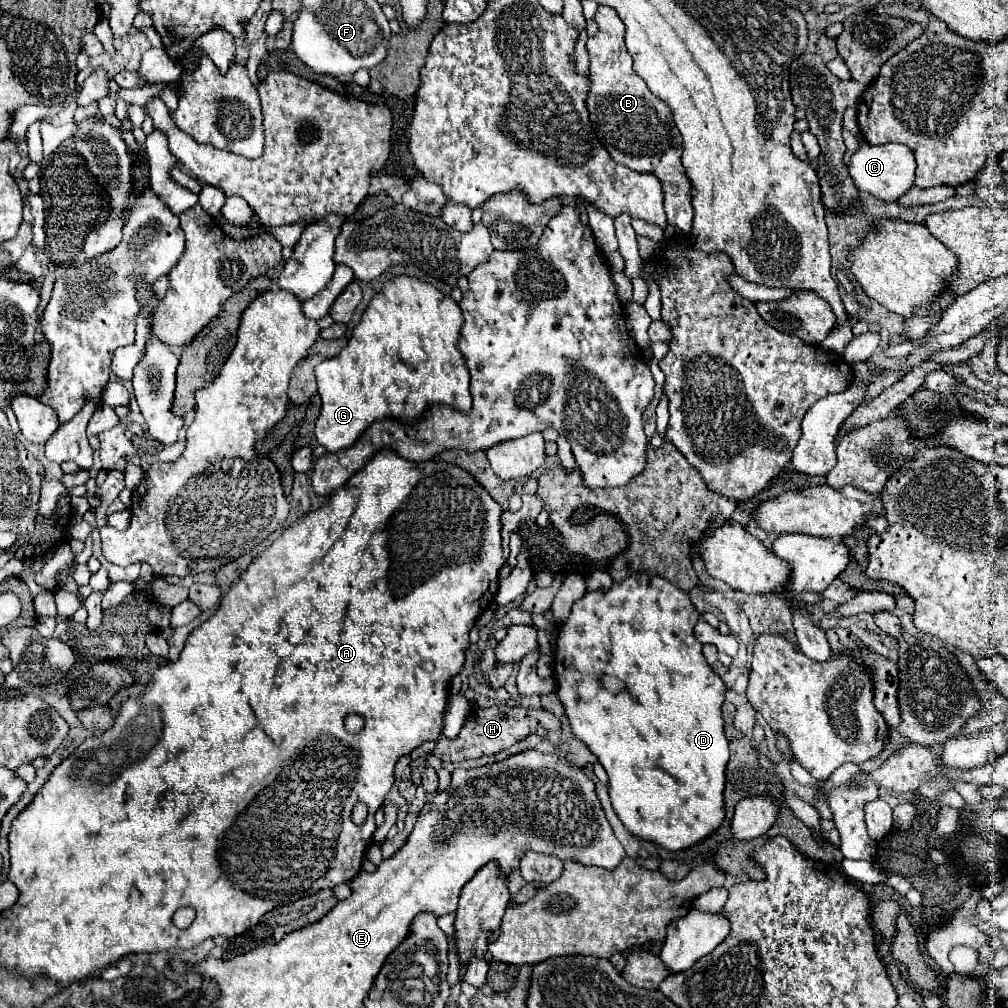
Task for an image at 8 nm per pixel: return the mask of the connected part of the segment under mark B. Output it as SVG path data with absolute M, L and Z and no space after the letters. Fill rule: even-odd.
M600 6L594 20L598 24L598 34L588 38L590 90L586 98L592 128L614 162L636 172L652 172L662 180L668 224L690 234L694 218L692 184L682 166L682 136L676 130L672 112L668 104L656 98L646 82L632 70L632 58L624 46L624 24L620 22L620 16L612 8Z

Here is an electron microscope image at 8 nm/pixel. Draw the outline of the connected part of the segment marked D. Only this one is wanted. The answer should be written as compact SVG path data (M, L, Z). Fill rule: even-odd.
M638 572L622 582L614 582L610 590L594 590L586 592L570 610L568 622L560 624L558 638L556 638L556 650L554 650L554 680L556 680L556 696L564 706L564 714L570 722L572 734L588 746L588 750L598 758L598 762L604 766L608 778L610 778L610 800L618 814L618 818L624 822L624 826L638 838L656 842L668 850L682 850L688 848L700 840L704 840L708 834L712 834L724 820L724 770L728 762L728 740L724 736L724 718L722 718L722 704L724 704L724 682L722 678L710 668L702 654L702 644L696 642L692 634L692 626L696 626L700 618L700 612L692 604L686 592L672 586L670 582L664 582L664 578L656 578L656 574ZM584 656L588 656L588 664L582 668ZM582 672L590 672L594 676L616 676L620 678L622 690L618 694L610 694L608 690L600 690L602 694L596 694L592 700L582 700L576 692L576 686L582 678Z

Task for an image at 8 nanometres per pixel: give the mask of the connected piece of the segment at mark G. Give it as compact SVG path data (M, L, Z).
M398 276L392 282L386 282L368 304L362 322L354 328L346 348L342 348L340 354L336 354L332 360L324 360L316 366L318 394L322 398L320 416L314 428L318 444L324 446L326 452L338 452L352 446L356 438L360 438L360 434L376 420L392 418L402 424L416 424L434 404L468 412L472 408L468 390L470 374L466 358L458 350L462 326L464 318L460 314L460 306L434 286L410 276Z

